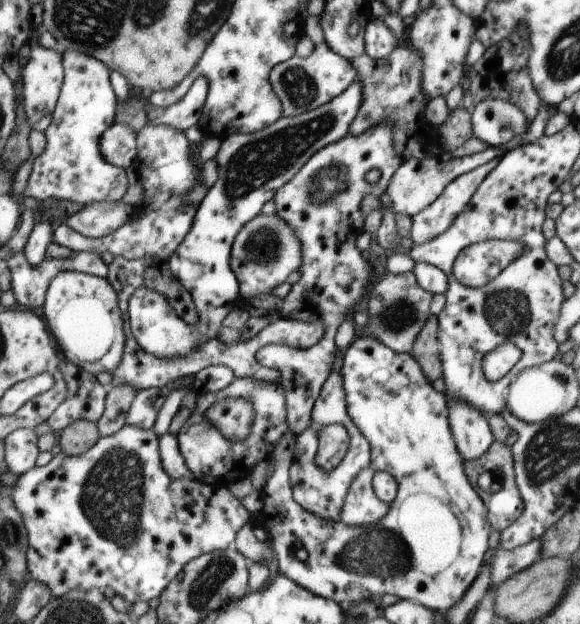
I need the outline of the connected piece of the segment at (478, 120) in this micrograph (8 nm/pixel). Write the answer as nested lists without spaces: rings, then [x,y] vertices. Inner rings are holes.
[[[483,98],[470,113],[472,135],[488,146],[507,143],[515,135],[525,133],[529,122],[512,103]]]

